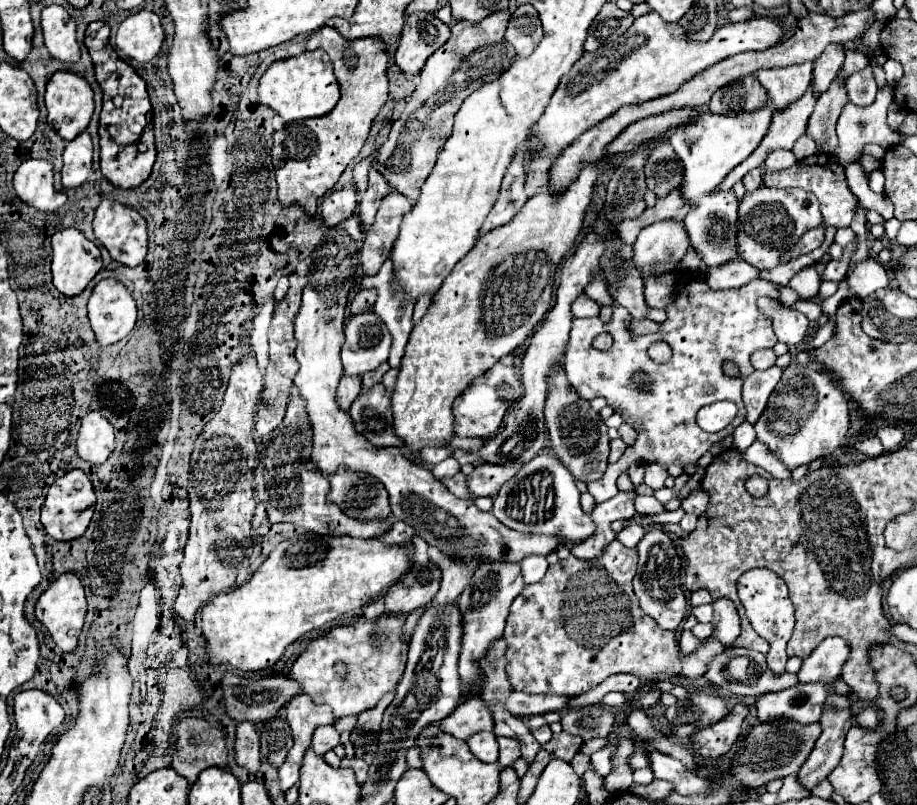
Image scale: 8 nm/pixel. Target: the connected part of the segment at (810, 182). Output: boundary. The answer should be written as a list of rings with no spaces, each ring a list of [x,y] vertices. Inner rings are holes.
[[[811,156],[811,158],[799,160],[795,166],[787,168],[787,170],[765,172],[763,184],[771,186],[771,188],[803,188],[803,190],[809,190],[821,202],[821,212],[823,212],[823,218],[825,218],[825,226],[835,226],[835,228],[849,226],[851,218],[855,214],[855,196],[851,194],[847,182],[845,182],[845,170],[839,162],[835,162],[829,156],[823,164],[817,164],[817,162],[823,162],[823,160],[819,160],[819,156]],[[789,180],[793,180],[793,182],[789,182]]]

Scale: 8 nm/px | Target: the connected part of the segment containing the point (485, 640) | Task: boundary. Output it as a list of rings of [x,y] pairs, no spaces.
[[[481,562],[475,570],[469,586],[463,590],[461,598],[457,600],[463,614],[465,614],[465,634],[463,634],[463,648],[459,658],[459,674],[463,682],[475,684],[477,682],[477,670],[479,670],[479,658],[489,648],[489,642],[493,638],[501,638],[505,630],[505,620],[509,614],[509,606],[515,600],[515,596],[525,588],[523,576],[521,576],[521,564],[515,562]]]

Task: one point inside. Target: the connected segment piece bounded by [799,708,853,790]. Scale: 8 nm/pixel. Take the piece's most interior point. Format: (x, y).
(828, 750)

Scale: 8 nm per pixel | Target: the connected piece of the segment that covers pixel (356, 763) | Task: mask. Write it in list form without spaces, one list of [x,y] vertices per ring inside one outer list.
[[[344,757],[341,759],[340,767],[342,768],[352,768],[357,774],[359,774],[359,784],[363,784],[365,782],[365,778],[367,778],[367,772],[365,772],[365,776],[363,776],[363,769],[367,771],[368,764],[365,760]]]

